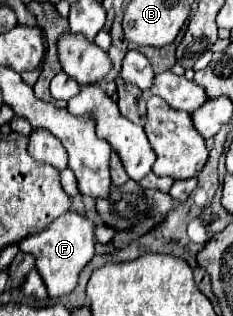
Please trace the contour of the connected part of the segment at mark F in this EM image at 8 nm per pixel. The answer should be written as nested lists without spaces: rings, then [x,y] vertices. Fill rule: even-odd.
[[[65,212],[57,220],[53,220],[43,232],[29,236],[19,244],[19,250],[23,254],[35,256],[35,268],[39,276],[43,276],[43,282],[47,286],[47,292],[51,298],[63,298],[67,296],[75,284],[79,272],[85,268],[85,264],[95,254],[95,236],[93,236],[93,222],[89,222],[85,216],[77,212]]]

